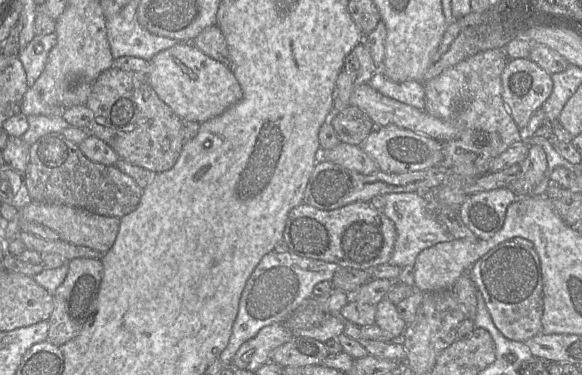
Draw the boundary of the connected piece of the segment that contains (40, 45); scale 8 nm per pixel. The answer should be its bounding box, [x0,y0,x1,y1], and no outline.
[17,32,56,87]

